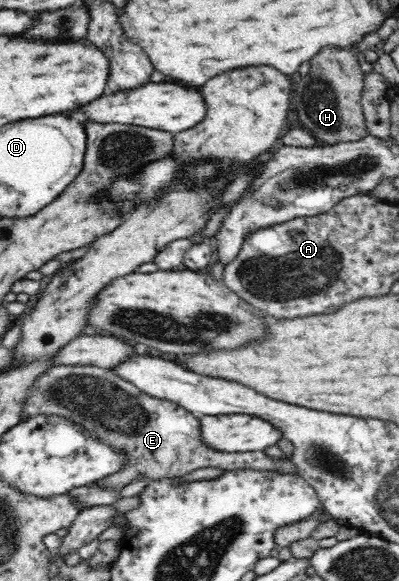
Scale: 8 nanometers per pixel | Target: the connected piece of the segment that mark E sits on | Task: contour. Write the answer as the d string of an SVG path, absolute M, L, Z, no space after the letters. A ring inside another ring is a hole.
M56 366L50 367L46 373L43 373L41 376L38 376L38 379L33 383L33 388L28 390L28 394L26 394L26 398L24 398L21 422L28 422L30 418L36 418L36 416L60 416L61 418L66 418L67 420L72 421L72 423L76 423L80 429L86 429L96 441L100 441L100 443L106 444L106 446L112 449L118 449L118 451L122 451L122 455L124 455L124 468L120 468L118 472L112 472L112 475L109 475L107 478L99 479L94 482L92 486L100 489L114 489L114 491L120 492L120 490L124 489L127 485L131 484L137 477L143 477L146 479L148 484L152 484L152 482L158 482L158 480L172 480L174 478L183 477L190 472L194 472L194 470L198 470L198 468L217 468L222 471L232 471L236 469L244 469L244 468L253 468L254 470L279 470L280 472L288 472L288 474L295 474L296 467L294 467L294 463L290 459L285 457L280 457L279 459L268 456L265 451L252 451L252 452L218 452L214 451L214 449L210 449L200 441L200 422L199 416L194 416L192 413L187 412L184 408L179 407L175 402L167 401L167 400L158 400L154 397L147 395L146 393L138 390L138 388L134 387L134 384L123 380L122 378L114 375L111 370L107 368L100 368L96 366Z

